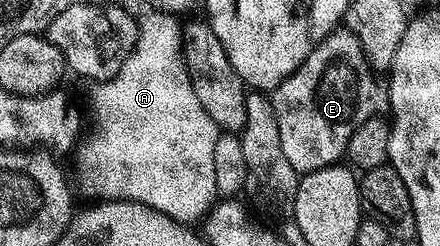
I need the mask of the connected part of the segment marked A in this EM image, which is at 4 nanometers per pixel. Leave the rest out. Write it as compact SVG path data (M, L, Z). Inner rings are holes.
M139 29L136 30L136 45L132 48L131 55L124 61L124 65L117 71L117 74L108 81L102 81L91 86L92 89L92 121L96 124L96 142L81 155L76 161L76 177L80 180L80 189L86 196L92 197L88 199L103 199L105 201L137 201L143 205L148 205L152 209L158 210L159 213L164 213L168 217L172 217L181 223L200 223L207 217L208 212L211 211L213 205L217 204L218 194L216 191L216 184L214 183L214 143L219 139L221 130L216 128L214 119L210 119L210 115L206 115L206 107L202 107L202 103L198 103L198 95L194 91L194 87L190 83L190 75L188 68L184 62L184 34L176 37L176 41L172 41L172 37L168 37L168 29Z

